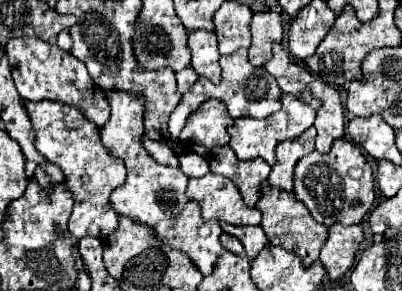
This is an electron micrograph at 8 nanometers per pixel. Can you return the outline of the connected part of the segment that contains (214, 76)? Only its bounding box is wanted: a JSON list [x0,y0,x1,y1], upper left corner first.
[188,30,220,82]

